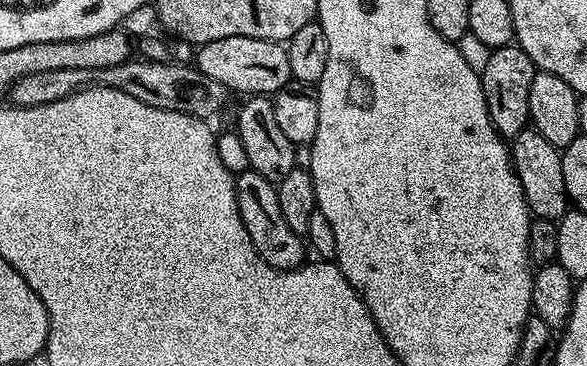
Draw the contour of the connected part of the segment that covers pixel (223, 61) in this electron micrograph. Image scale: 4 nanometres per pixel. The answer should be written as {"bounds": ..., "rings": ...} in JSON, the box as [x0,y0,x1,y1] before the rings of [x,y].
{"bounds":[196,37,291,96],"rings":[[[224,37],[220,41],[208,41],[197,48],[196,66],[208,77],[220,81],[232,93],[243,91],[243,96],[273,96],[285,83],[291,82],[288,53],[281,42],[256,37]]]}

